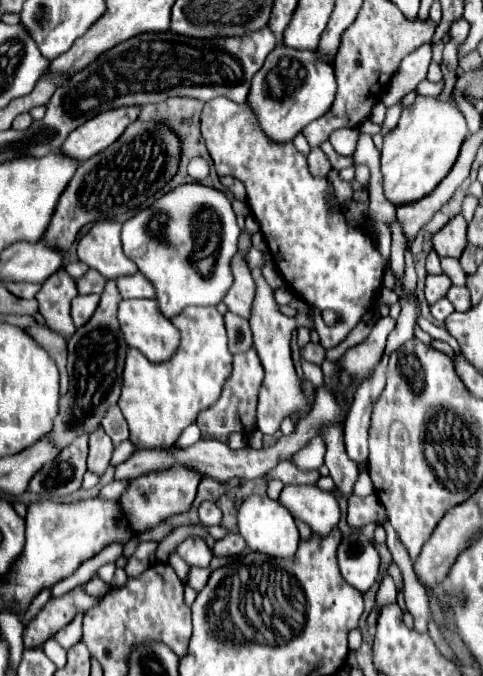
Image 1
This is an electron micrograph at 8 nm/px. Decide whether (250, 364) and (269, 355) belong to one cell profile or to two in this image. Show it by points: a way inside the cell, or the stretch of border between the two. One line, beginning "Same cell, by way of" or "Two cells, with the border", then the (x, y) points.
Two cells, with the border (253, 347), (260, 357), (260, 362), (265, 372), (259, 397), (257, 397), (257, 429)

